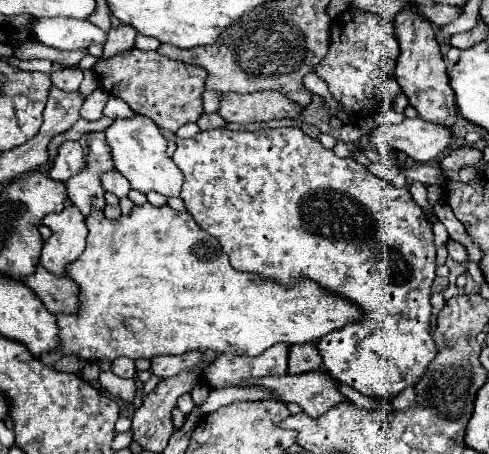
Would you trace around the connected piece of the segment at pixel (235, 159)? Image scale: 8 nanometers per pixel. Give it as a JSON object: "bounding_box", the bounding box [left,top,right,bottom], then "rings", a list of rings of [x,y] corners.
{"bounding_box":[172,127,436,397],"rings":[[[224,127],[212,129],[212,131],[200,131],[192,139],[176,139],[176,153],[174,153],[172,159],[184,175],[184,185],[182,185],[180,197],[186,205],[186,211],[194,217],[194,221],[204,231],[208,231],[212,237],[216,237],[220,241],[224,253],[230,257],[230,263],[232,263],[234,269],[246,271],[246,273],[256,273],[258,277],[262,277],[266,281],[274,281],[274,283],[280,283],[280,285],[286,285],[286,287],[290,287],[298,279],[312,279],[322,289],[326,289],[328,293],[334,293],[334,295],[350,301],[352,305],[356,305],[362,311],[360,321],[348,323],[342,329],[324,335],[316,343],[324,367],[328,369],[328,373],[336,381],[346,383],[346,385],[354,387],[356,391],[360,391],[364,395],[370,395],[370,397],[374,397],[374,395],[394,397],[402,389],[414,385],[416,379],[422,377],[424,369],[432,363],[432,357],[436,355],[436,345],[430,337],[430,323],[432,323],[430,297],[432,297],[432,283],[434,283],[434,277],[436,277],[436,273],[434,273],[436,271],[436,255],[434,255],[432,223],[424,215],[424,211],[412,201],[412,197],[408,193],[408,187],[394,187],[392,183],[380,179],[378,175],[374,175],[364,165],[356,163],[354,159],[336,157],[332,149],[324,149],[318,139],[310,139],[298,127],[260,129],[260,131],[254,131],[254,133],[250,133],[250,131],[230,131],[230,129],[224,129]]]}

